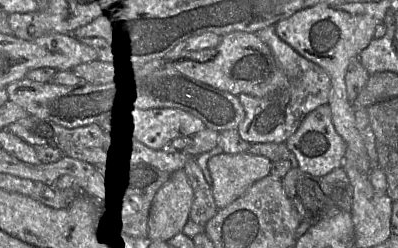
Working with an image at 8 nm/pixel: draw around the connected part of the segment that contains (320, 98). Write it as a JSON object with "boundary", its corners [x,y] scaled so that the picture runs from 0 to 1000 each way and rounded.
{"boundary":[[[691,101],[663,109],[643,137],[678,190],[696,254],[724,315],[724,339],[663,391],[643,391],[621,375],[601,379],[598,395],[616,444],[616,472],[601,496],[595,524],[603,552],[631,581],[716,577],[774,456],[824,415],[832,319],[809,270],[756,226],[704,157],[691,125]]]}

